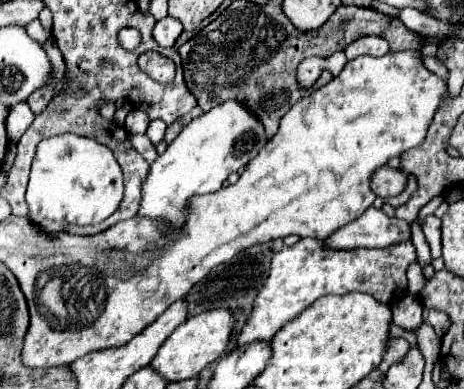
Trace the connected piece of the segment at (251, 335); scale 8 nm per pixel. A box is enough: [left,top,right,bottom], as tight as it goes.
[238,239,416,345]

